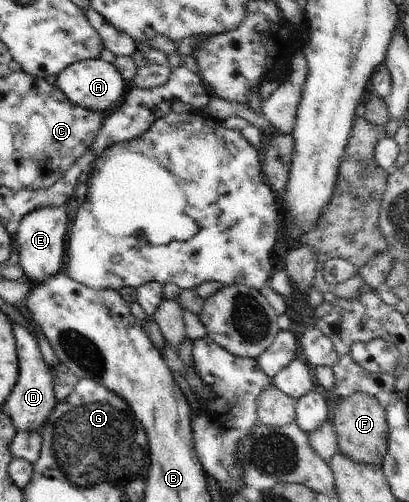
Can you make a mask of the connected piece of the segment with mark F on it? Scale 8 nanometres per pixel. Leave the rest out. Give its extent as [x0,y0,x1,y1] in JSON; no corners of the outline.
[332,391,387,467]

